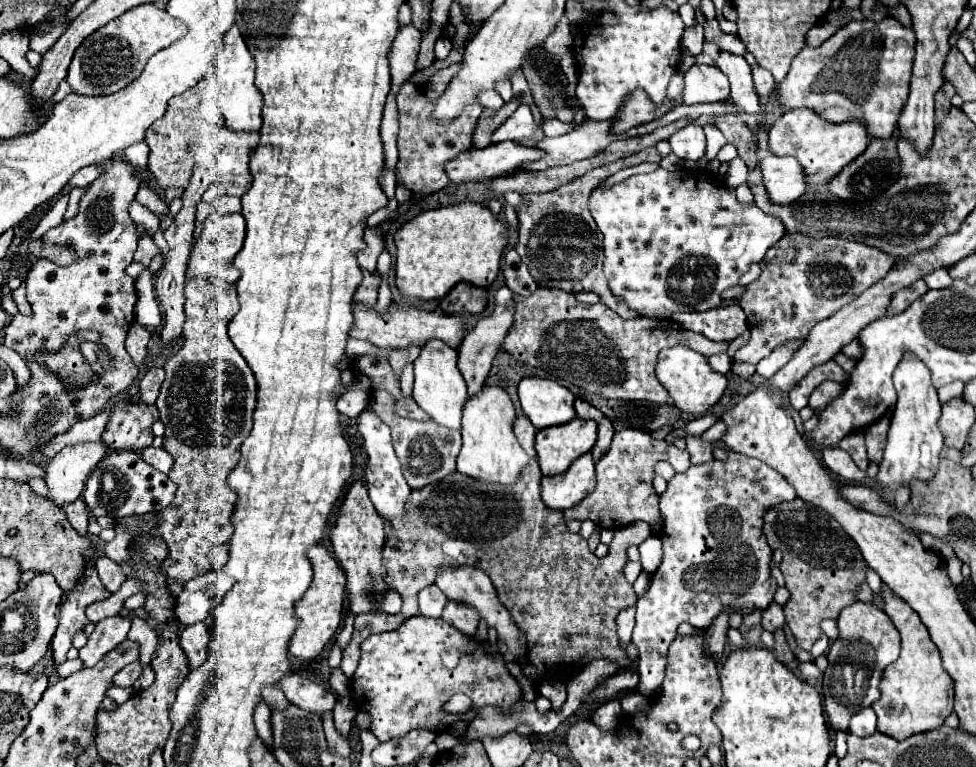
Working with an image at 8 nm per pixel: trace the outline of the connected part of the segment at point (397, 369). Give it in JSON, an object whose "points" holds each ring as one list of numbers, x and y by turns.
{"points":[[410,347,410,349,400,349,400,351,390,351,390,365,392,365,392,371,400,377,402,375,402,369,408,365,408,363,414,363,414,359,418,357,420,349,418,347]]}

